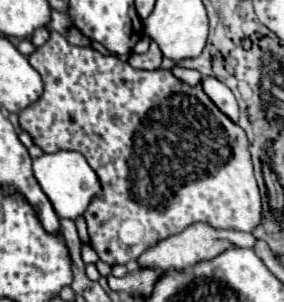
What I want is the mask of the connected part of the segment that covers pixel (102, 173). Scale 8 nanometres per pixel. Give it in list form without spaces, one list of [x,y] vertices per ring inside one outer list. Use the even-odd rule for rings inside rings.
[[[50,31],[50,39],[28,61],[40,73],[44,93],[36,103],[20,111],[20,127],[30,133],[44,153],[78,151],[96,171],[100,195],[92,199],[84,219],[90,243],[104,263],[134,263],[148,247],[184,231],[192,223],[234,231],[254,231],[262,223],[262,199],[244,129],[230,121],[200,85],[190,87],[166,69],[138,71],[116,55],[102,55],[92,47],[76,47],[58,31]],[[122,225],[136,225],[134,233],[128,233],[134,243],[122,243]]]

